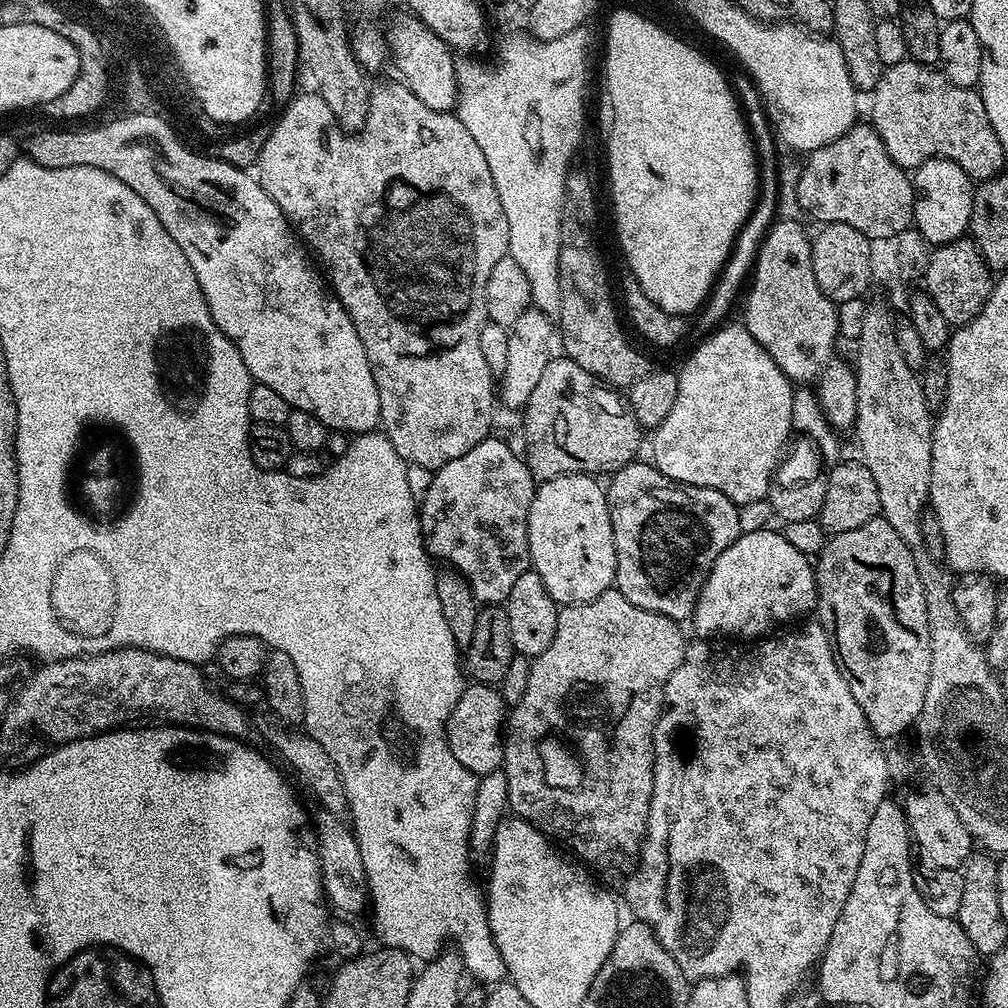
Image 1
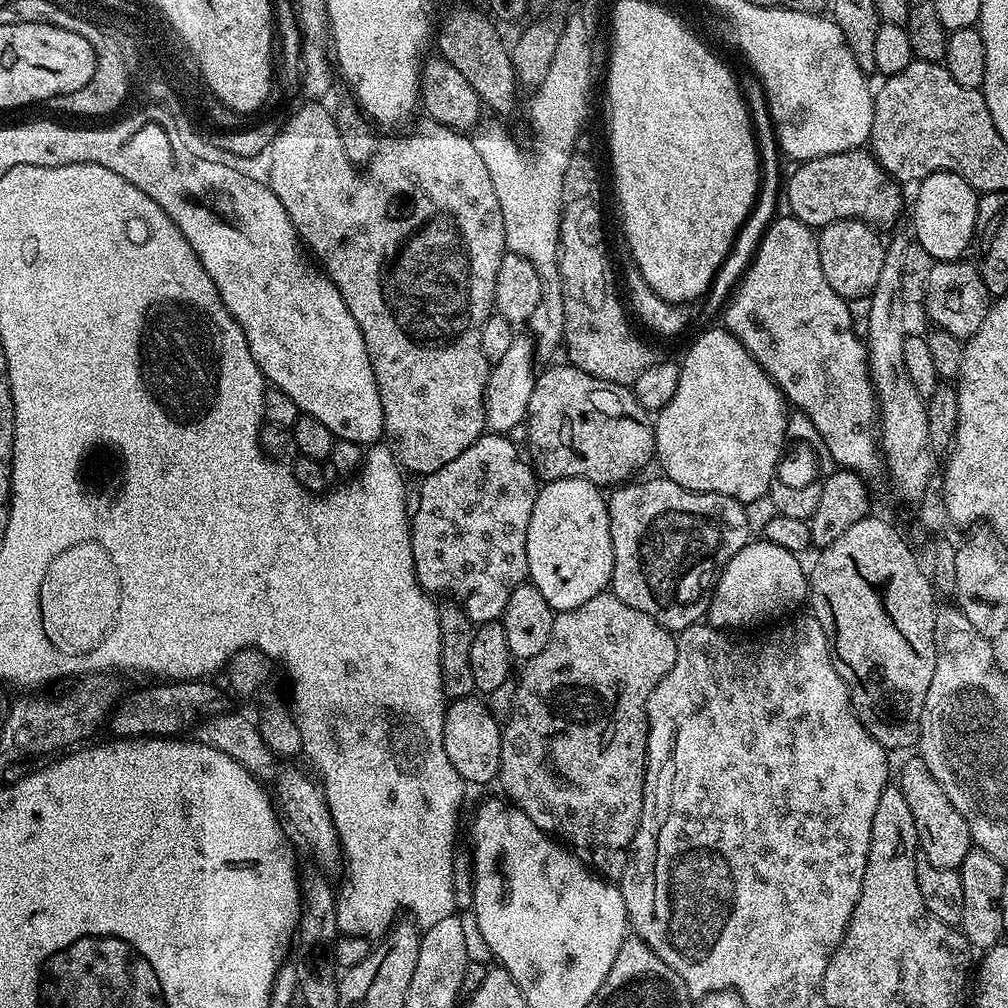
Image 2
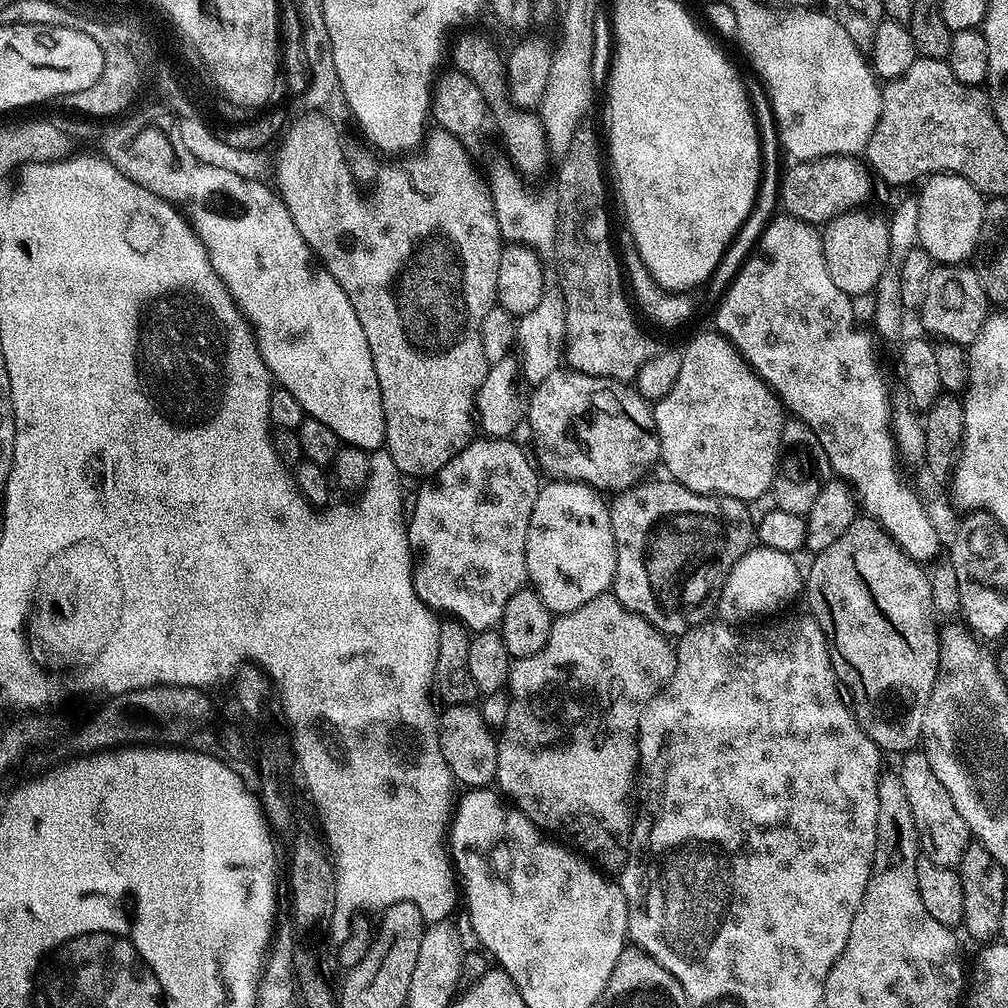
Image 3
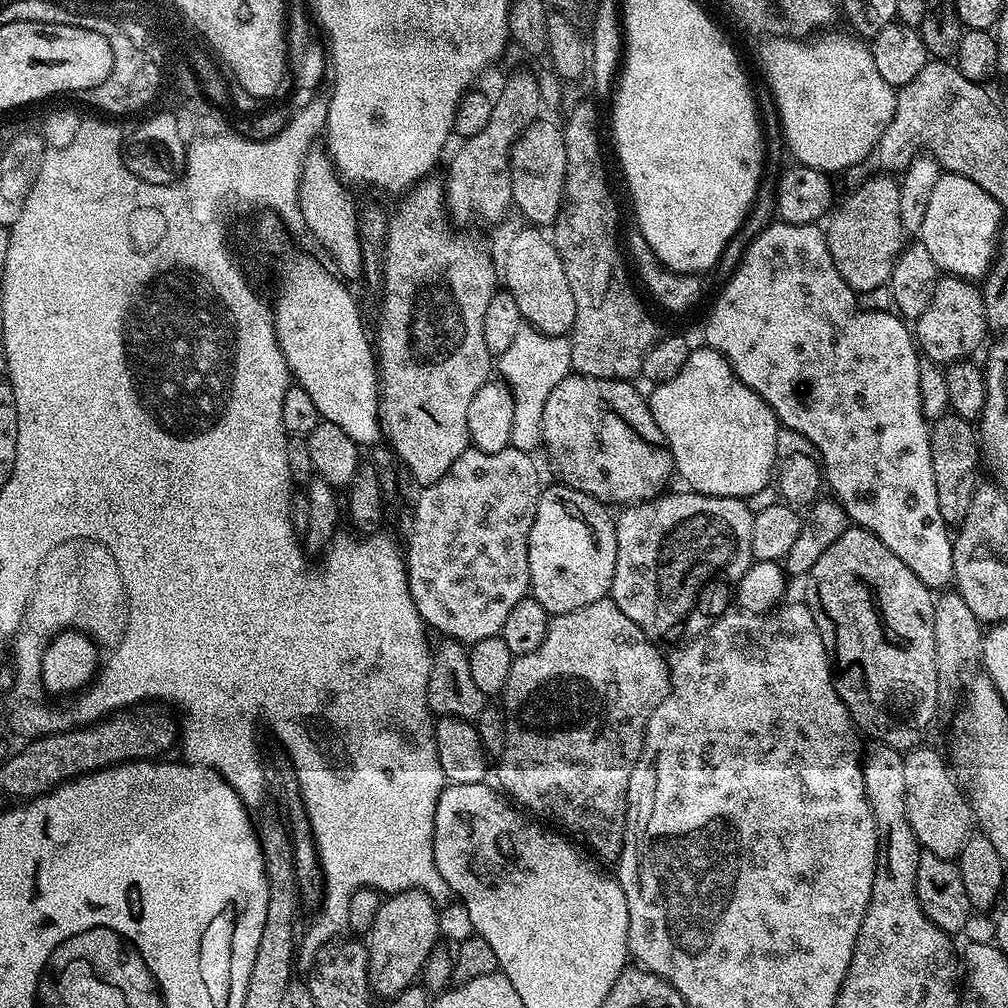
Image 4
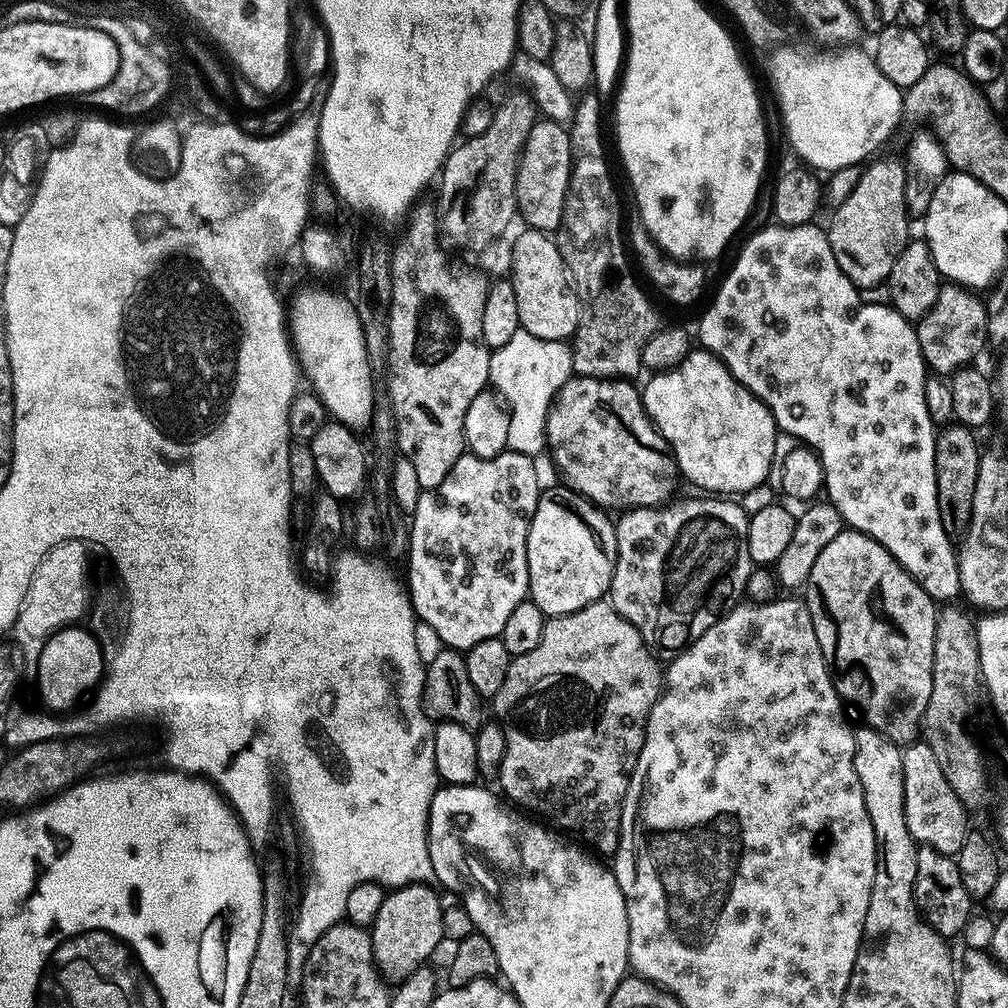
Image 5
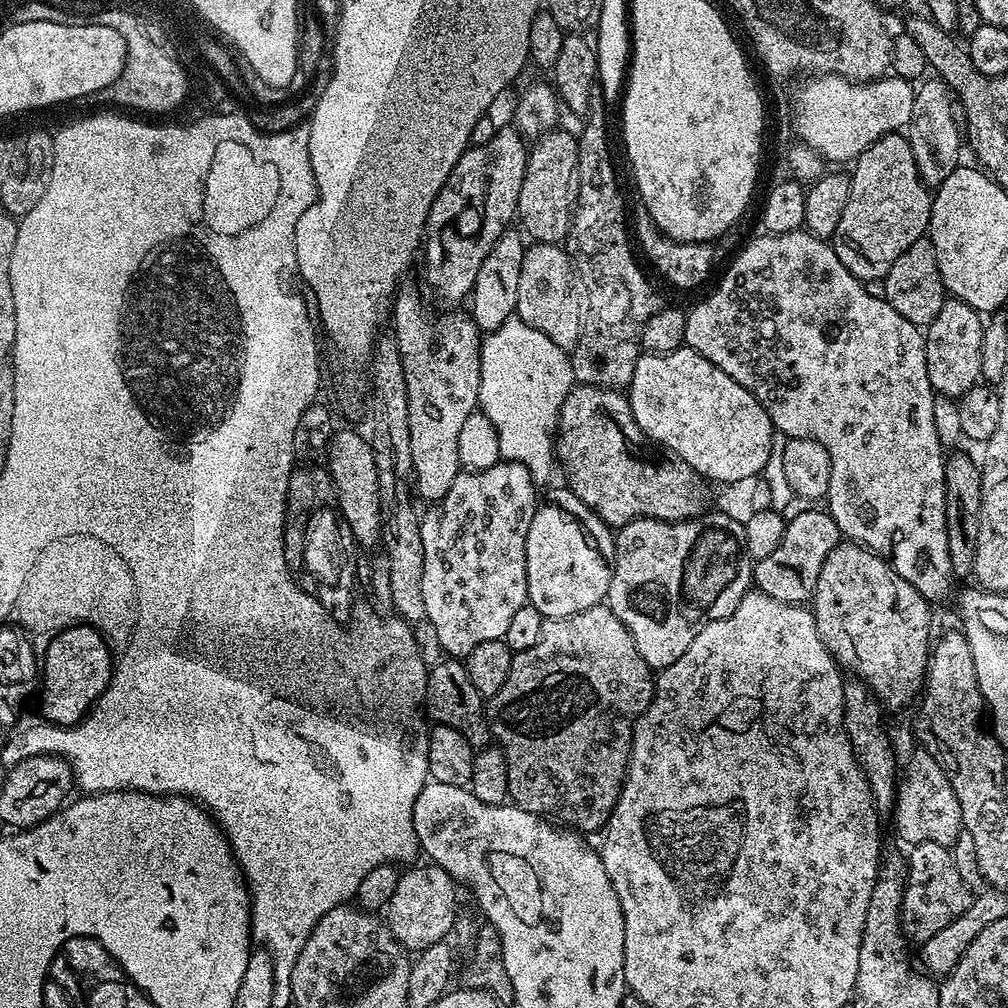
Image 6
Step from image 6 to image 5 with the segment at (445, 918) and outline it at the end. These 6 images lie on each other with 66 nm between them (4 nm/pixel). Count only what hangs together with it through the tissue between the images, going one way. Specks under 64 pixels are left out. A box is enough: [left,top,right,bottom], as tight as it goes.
[370,882,444,982]

